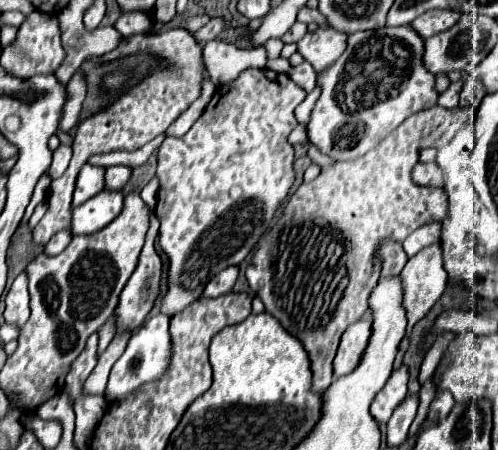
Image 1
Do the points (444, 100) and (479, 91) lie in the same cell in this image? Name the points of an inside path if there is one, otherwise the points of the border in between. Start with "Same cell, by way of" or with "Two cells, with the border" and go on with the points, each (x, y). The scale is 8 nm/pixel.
Two cells, with the border (461, 93), (461, 90), (464, 86), (463, 79)

